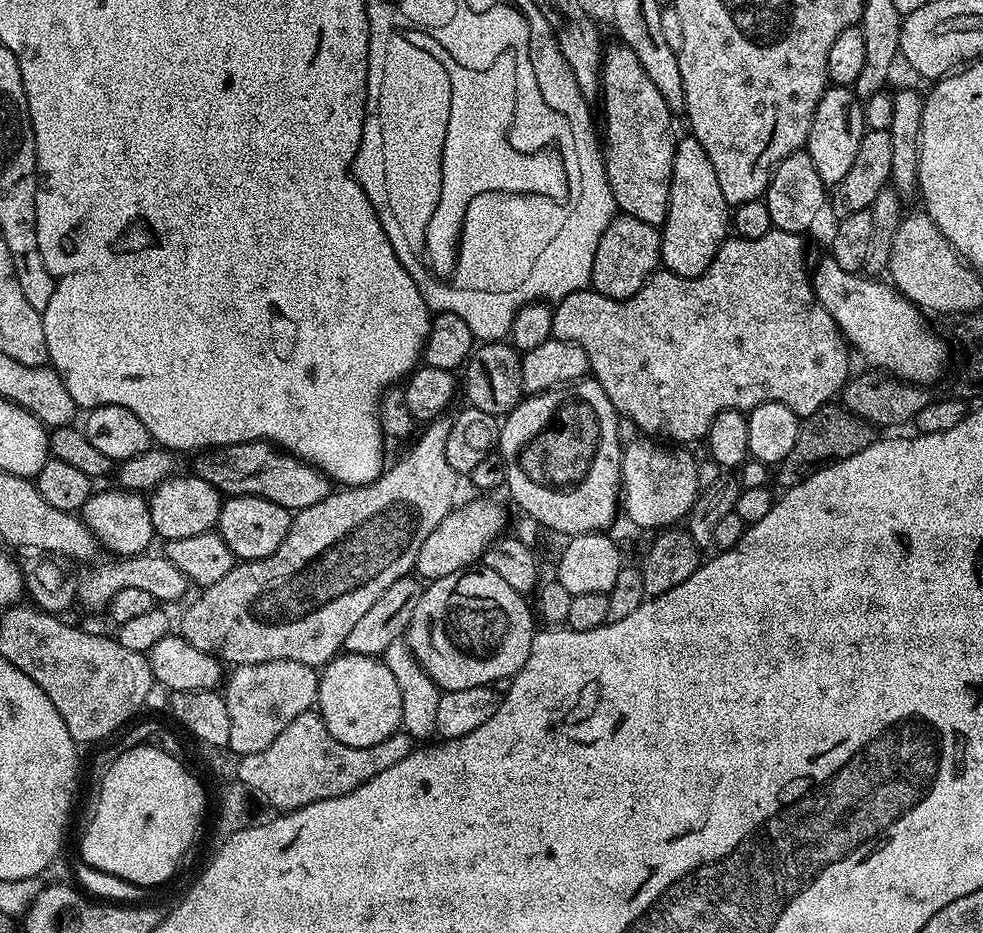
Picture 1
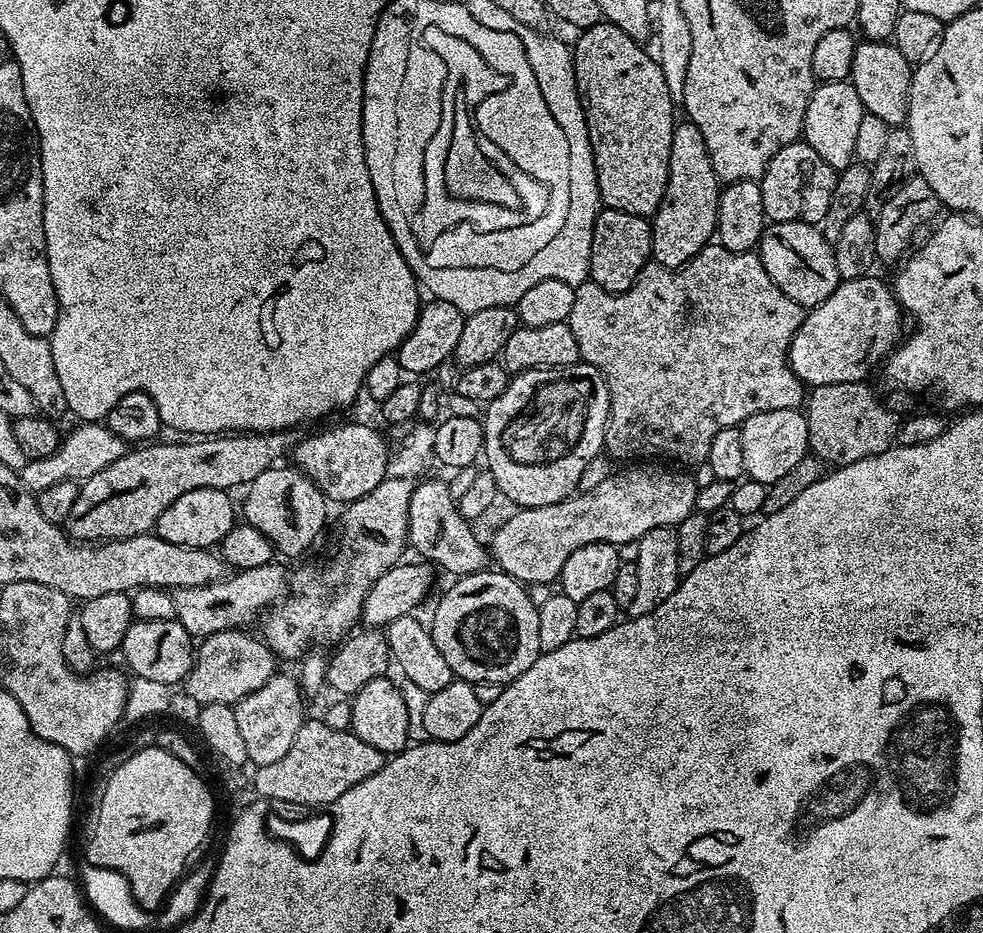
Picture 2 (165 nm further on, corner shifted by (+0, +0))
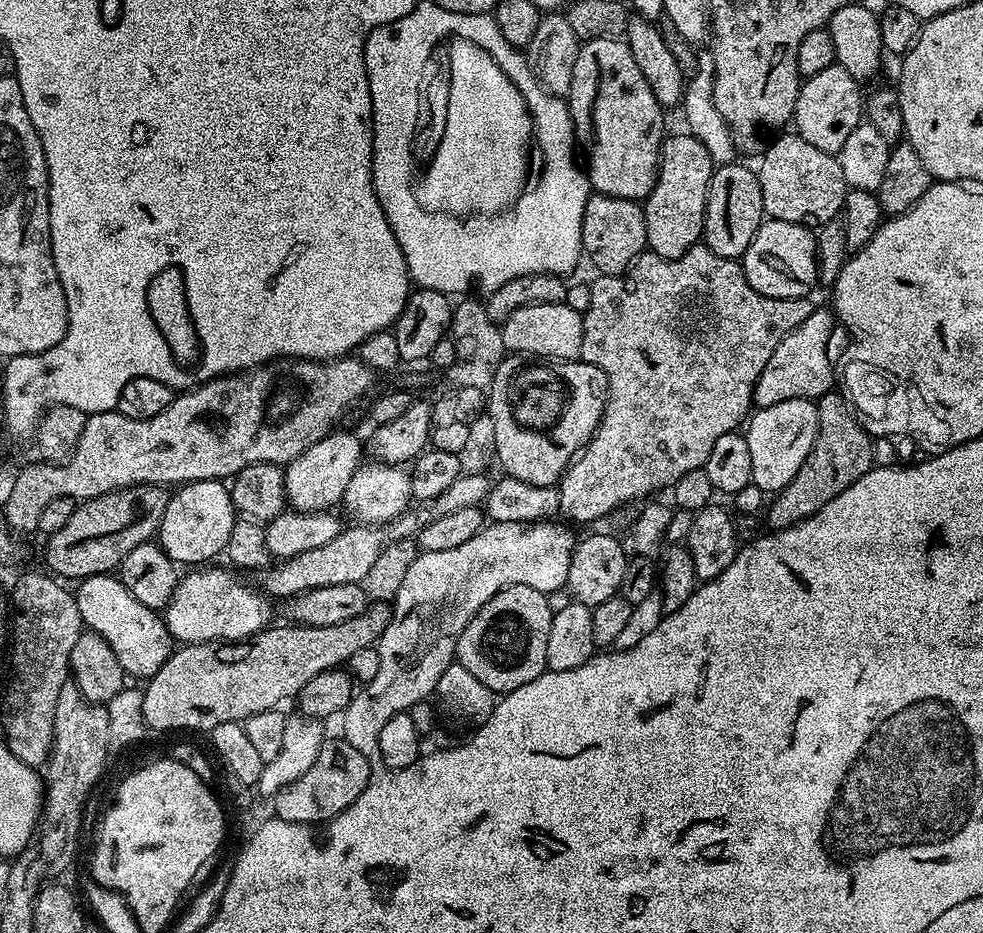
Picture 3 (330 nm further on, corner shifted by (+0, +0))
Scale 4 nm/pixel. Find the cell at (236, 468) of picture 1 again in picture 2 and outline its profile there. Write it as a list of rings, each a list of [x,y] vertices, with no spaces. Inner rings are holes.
[[[344,424],[309,440],[308,437],[301,439],[290,453],[291,463],[306,473],[329,501],[337,500],[340,506],[370,494],[374,486],[381,484],[387,477],[389,457],[390,449],[383,434],[368,424]]]

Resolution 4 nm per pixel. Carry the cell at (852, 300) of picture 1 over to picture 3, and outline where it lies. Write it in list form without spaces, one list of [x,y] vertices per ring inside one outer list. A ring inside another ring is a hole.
[[[765,219],[758,226],[758,234],[744,251],[742,267],[746,282],[770,298],[799,300],[809,295],[808,291],[818,284],[818,265],[816,263],[816,237],[811,227],[794,222]]]

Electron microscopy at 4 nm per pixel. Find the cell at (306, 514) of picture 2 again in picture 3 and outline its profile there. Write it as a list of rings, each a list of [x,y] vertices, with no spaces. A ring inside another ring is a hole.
[[[333,430],[310,446],[283,469],[284,499],[297,512],[326,512],[335,509],[346,494],[350,478],[362,463],[362,440],[352,432]]]

